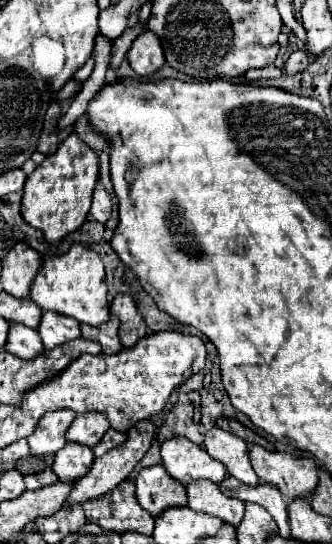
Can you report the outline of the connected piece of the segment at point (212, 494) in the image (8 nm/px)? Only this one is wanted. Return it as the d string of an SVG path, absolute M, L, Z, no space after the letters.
M194 481L186 485L188 507L198 513L206 513L222 519L224 523L238 527L244 517L244 503L236 497L224 497L216 483L212 481Z

